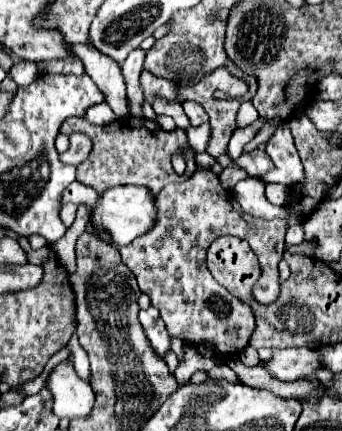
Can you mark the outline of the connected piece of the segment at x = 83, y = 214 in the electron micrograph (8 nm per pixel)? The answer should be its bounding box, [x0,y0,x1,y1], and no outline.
[52,206,90,274]

